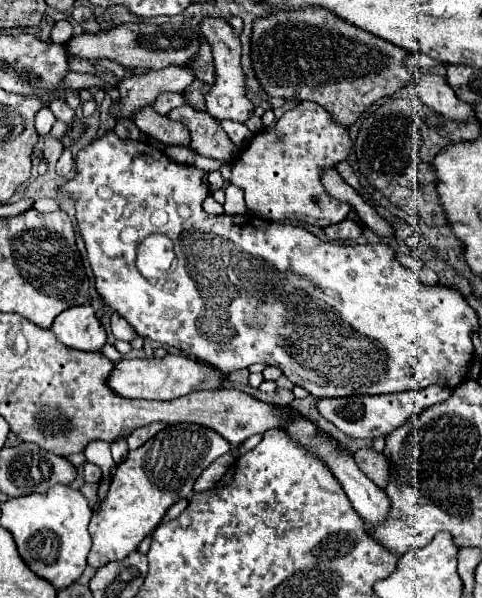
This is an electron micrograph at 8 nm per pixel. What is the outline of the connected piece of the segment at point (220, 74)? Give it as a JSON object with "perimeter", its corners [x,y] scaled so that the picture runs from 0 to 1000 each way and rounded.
{"perimeter":[[[427,28],[415,38],[415,52],[427,62],[427,69],[440,75],[440,89],[444,89],[444,112],[448,112],[448,135],[440,142],[440,149],[423,159],[427,169],[427,186],[444,196],[444,199],[477,199],[477,202],[494,202],[506,206],[523,189],[527,189],[527,176],[523,169],[510,162],[510,125],[502,119],[498,109],[498,65],[485,59],[481,45],[473,42],[473,35],[465,32],[440,32]]]}

